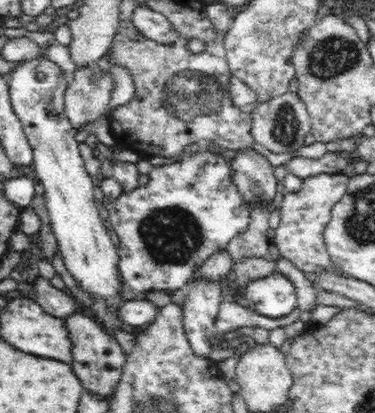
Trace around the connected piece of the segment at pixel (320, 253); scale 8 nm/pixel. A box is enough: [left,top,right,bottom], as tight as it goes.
[272,172,349,279]

